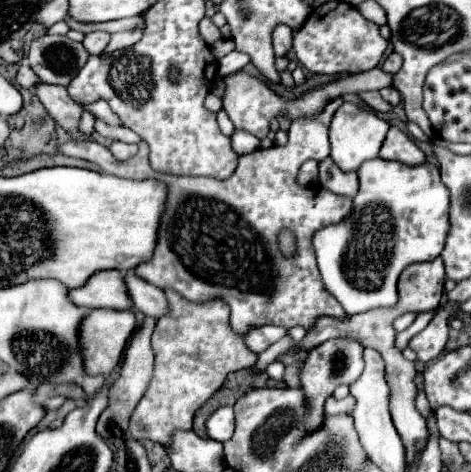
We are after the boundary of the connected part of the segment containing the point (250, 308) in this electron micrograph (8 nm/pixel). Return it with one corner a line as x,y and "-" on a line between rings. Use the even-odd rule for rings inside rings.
336,98
336,100
328,102
320,114
316,114
316,116
302,116
302,118
294,120
294,122
290,124
288,142
286,142
284,146
272,146
272,148
266,148
266,150
264,150
264,148
258,148
256,152
250,152
250,154
240,156
240,158
238,158
238,168
236,168
236,172
234,172
230,178
226,178
226,180
196,178
196,176
170,176
170,174
158,174
158,172
150,170
150,164
148,164
148,146
146,146
146,142
140,142
140,144
138,144
138,146
140,146
138,154
136,154
134,158
130,158
130,160
124,160
124,162
114,160
114,156
110,154
110,150
108,150
108,148
104,148
102,144
98,144
98,142
84,142
84,140
80,140
80,142
76,142
76,140
68,140
68,142
60,144
60,146
58,146
58,154
72,156
72,158
84,158
84,160
96,162
96,164
102,168
102,172
112,174
112,176
120,176
120,178
156,178
156,180
162,180
162,182
166,182
166,184
168,184
170,194
168,194
166,214
164,214
162,226
160,226
160,234
158,234
160,238
158,238
158,246
156,246
154,258
152,258
150,262
146,262
146,264
142,264
142,266
138,266
138,268
134,270
142,280
146,280
146,282
150,282
150,284
154,284
154,286
158,286
158,288
162,288
162,290
168,290
168,288
170,288
170,290
178,292
180,296
184,296
184,298
188,298
188,300
192,300
192,302
208,302
208,300
214,300
214,298
224,300
224,302
230,306
230,310
232,310
232,312
230,312
230,328
232,328
236,334
246,334
250,328
258,328
258,326
262,326
262,324
278,324
278,326
284,326
284,328
304,326
304,328
308,330
310,326
314,326
314,320
316,320
318,316
322,316
322,314
330,314
330,316
344,316
342,306
340,306
340,304
334,300
334,296
332,296
330,292
326,292
326,288
324,288
324,282
322,282
322,278
320,278
318,264
316,264
316,252
314,252
314,246
312,246
312,236
314,236
320,228
324,228
324,226
328,226
328,224
336,224
336,222
340,222
340,220
344,220
344,218
350,214
350,210
352,210
352,200
350,200
350,198
346,198
346,196
334,196
334,194
328,194
328,190
324,190
324,188
320,188
320,186
314,186
312,190
310,190
310,188
304,188
304,186
298,186
298,184
296,184
296,180
294,180
294,176
298,174
298,168
300,168
308,158
322,160
322,158
326,158
326,156
330,154
328,126
330,126
330,120
332,120
334,112
336,112
340,106
342,106
342,98
-
284,228
288,228
288,230
292,230
292,232
296,234
296,240
298,240
298,252
296,252
296,256
294,256
294,258
284,258
284,256
280,254
280,250
278,250
278,232
280,232
280,230
284,230

